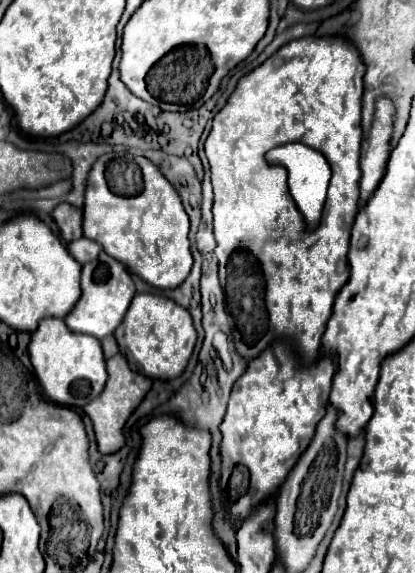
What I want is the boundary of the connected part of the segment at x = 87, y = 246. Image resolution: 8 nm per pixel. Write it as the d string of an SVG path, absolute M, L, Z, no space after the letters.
M86 237L74 241L74 243L68 243L68 253L82 265L82 263L90 263L92 259L96 259L100 255L100 245L96 241L90 241Z

